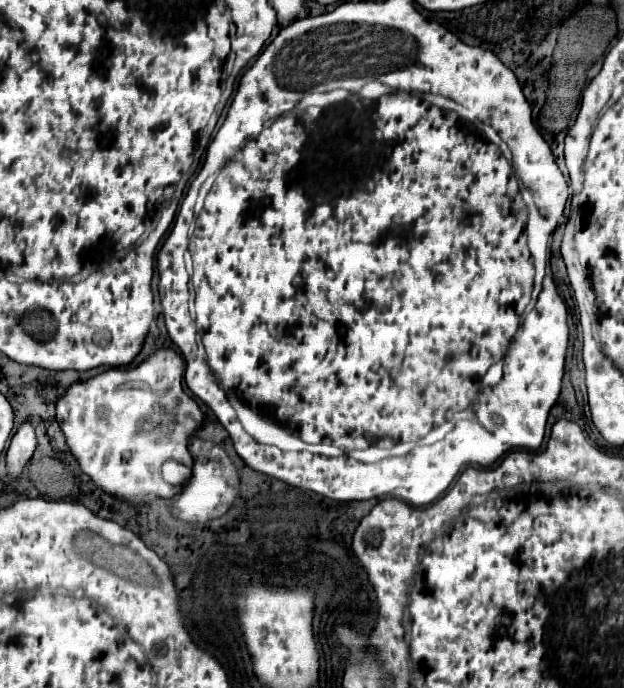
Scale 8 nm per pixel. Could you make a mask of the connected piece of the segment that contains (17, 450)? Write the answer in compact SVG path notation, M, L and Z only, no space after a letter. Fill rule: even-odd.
M24 422L18 428L18 432L14 434L14 438L10 442L10 448L6 452L6 470L8 470L8 476L12 480L18 480L22 476L24 466L28 464L28 460L34 454L34 448L36 448L34 428L28 422Z

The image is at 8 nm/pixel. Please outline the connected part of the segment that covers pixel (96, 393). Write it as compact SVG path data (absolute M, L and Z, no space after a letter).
M164 348L136 370L110 370L78 382L58 400L56 414L68 446L78 458L82 472L104 492L132 504L142 504L150 494L170 498L178 492L178 486L164 482L160 468L170 458L192 467L194 459L186 444L202 424L198 404L182 390L182 374L182 358L174 350Z

